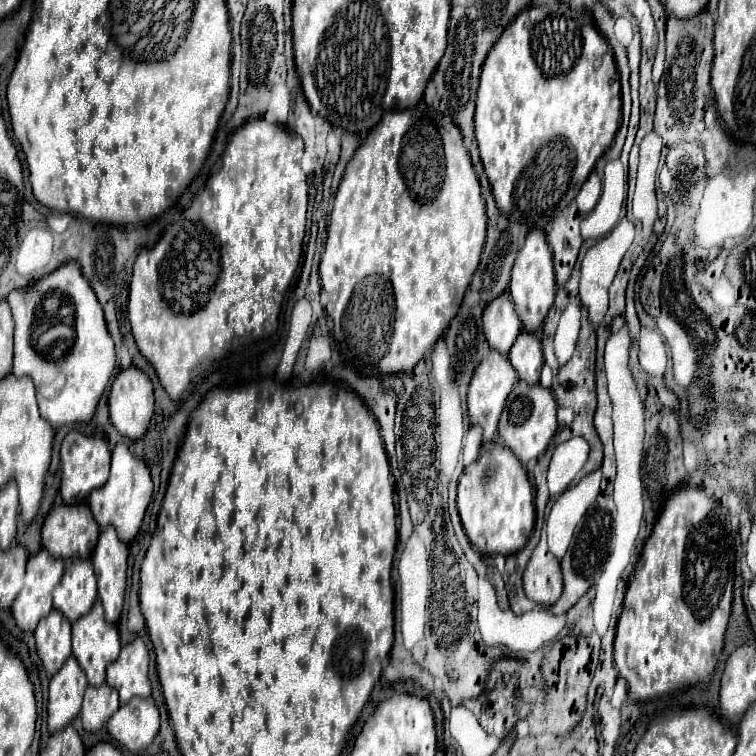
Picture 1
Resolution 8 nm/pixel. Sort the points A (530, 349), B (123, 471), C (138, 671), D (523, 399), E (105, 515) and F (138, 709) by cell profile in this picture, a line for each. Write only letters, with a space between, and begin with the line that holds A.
A
B E
C
D
F

